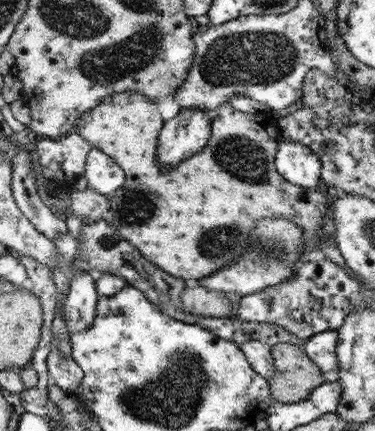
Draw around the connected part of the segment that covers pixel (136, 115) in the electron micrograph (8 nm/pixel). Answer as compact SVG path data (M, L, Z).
M119 92L118 94L109 95L101 105L97 105L97 107L81 115L80 119L76 121L74 131L80 133L89 141L93 148L98 149L112 158L125 172L125 183L121 186L121 189L118 189L116 193L111 196L109 209L105 217L107 223L111 224L113 229L115 229L118 238L125 239L125 241L131 243L131 245L137 245L139 251L143 253L143 257L149 259L149 261L153 261L153 264L157 265L162 271L173 275L175 278L179 277L186 281L197 281L209 277L215 273L215 271L219 271L221 267L229 265L239 253L259 250L259 245L251 239L251 233L255 233L255 229L259 228L255 223L259 223L260 225L264 220L275 220L285 217L288 218L289 221L296 222L296 225L301 227L305 235L305 249L303 249L303 252L305 252L305 255L303 255L305 263L319 256L319 249L311 248L311 240L315 242L315 246L319 247L319 244L321 244L321 237L319 237L319 234L321 234L321 230L323 230L324 223L330 219L332 203L329 203L329 199L327 199L324 194L316 190L305 189L304 186L297 185L295 182L289 182L287 178L276 169L275 159L276 153L278 152L277 145L280 145L279 137L281 137L281 135L279 135L279 127L277 127L277 123L274 121L273 135L271 135L271 131L267 129L267 123L261 127L259 120L264 117L265 116L261 113L252 114L235 110L231 105L221 107L212 114L212 135L210 142L206 144L207 147L205 147L201 153L197 153L197 157L191 157L187 163L181 163L181 165L177 167L179 173L177 173L177 171L165 173L165 171L161 171L161 169L157 167L157 163L159 163L159 158L157 158L157 145L159 145L159 135L161 128L164 127L164 120L157 108L157 103L152 102L146 95L140 94L139 92Z

